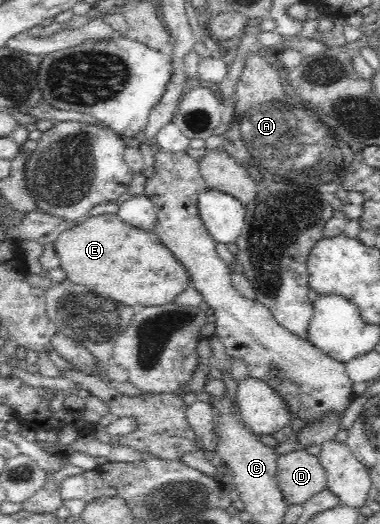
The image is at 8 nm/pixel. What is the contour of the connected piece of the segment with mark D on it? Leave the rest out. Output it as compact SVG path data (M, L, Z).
M305 448L277 456L277 479L290 505L304 504L327 488L323 465Z

